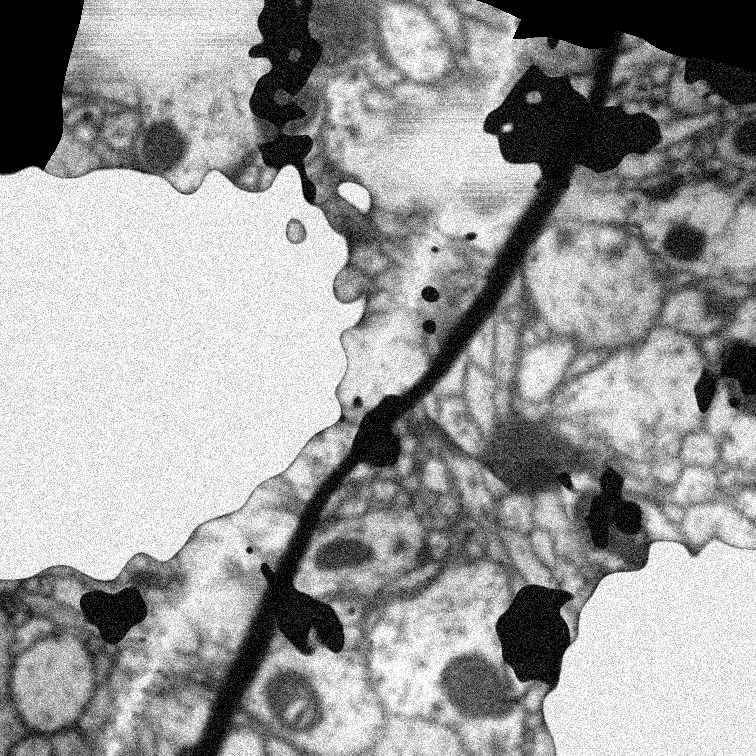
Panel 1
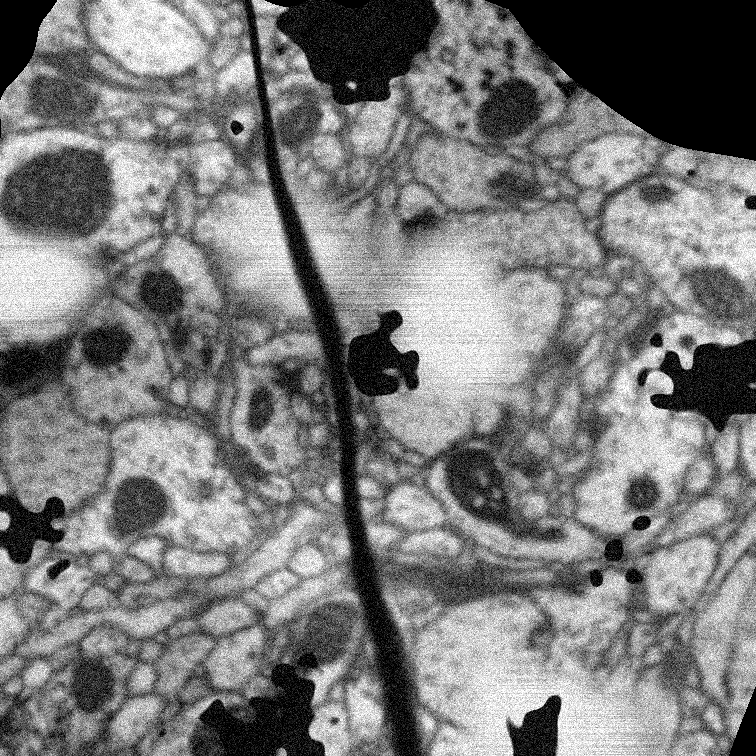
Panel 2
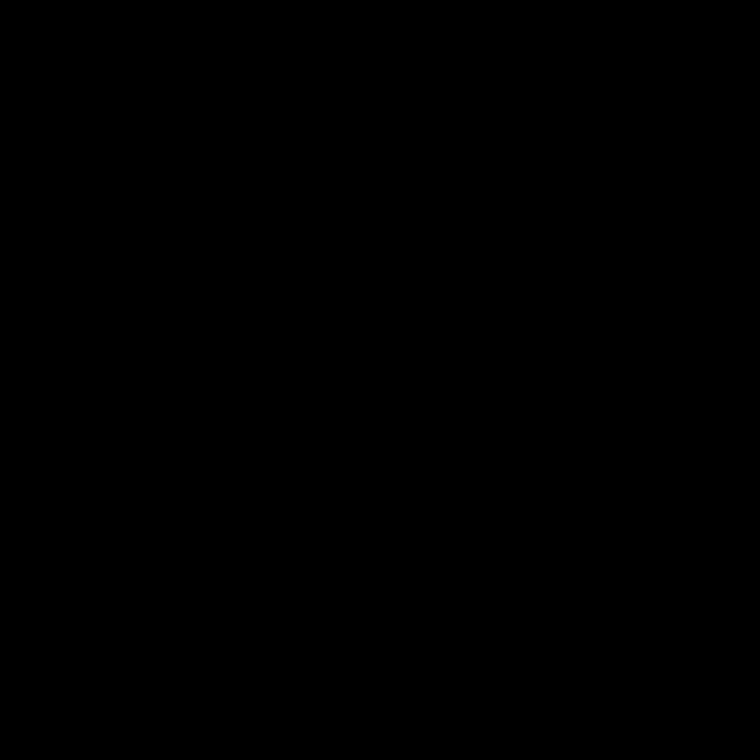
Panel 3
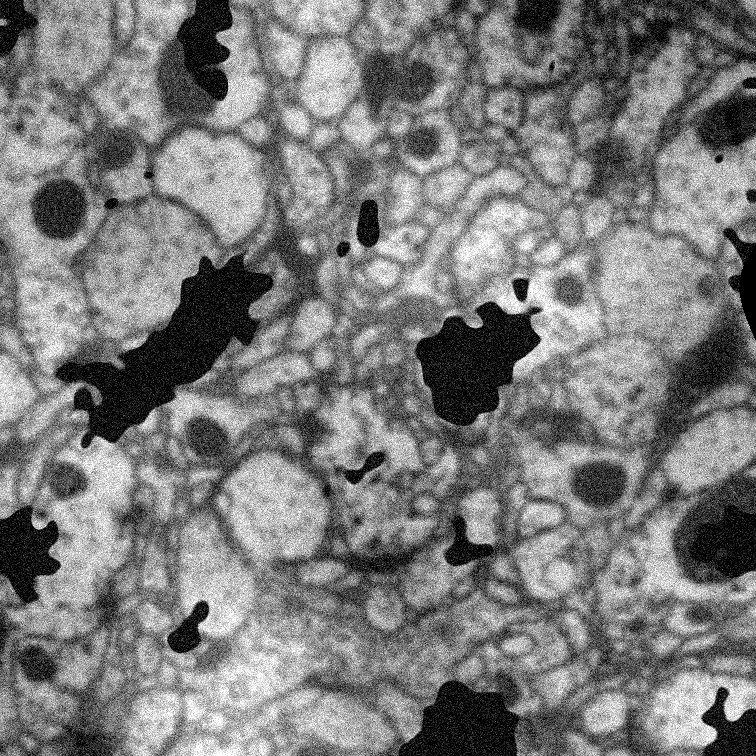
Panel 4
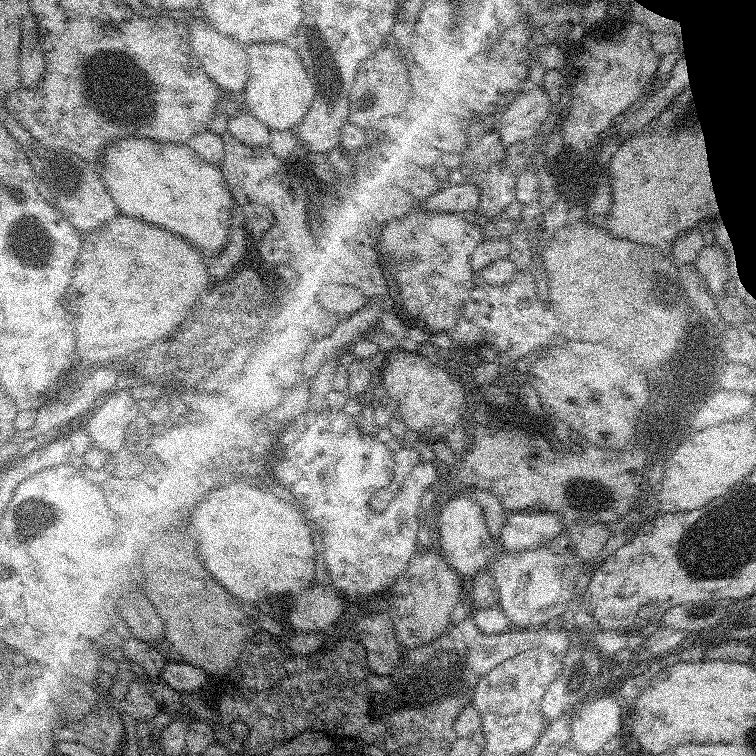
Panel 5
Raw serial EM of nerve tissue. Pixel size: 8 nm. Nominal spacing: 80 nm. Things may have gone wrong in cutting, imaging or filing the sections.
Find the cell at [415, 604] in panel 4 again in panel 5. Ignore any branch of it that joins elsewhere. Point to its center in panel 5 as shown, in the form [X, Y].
[421, 605]

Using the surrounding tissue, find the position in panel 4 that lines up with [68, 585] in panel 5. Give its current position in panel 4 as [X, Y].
[85, 560]

